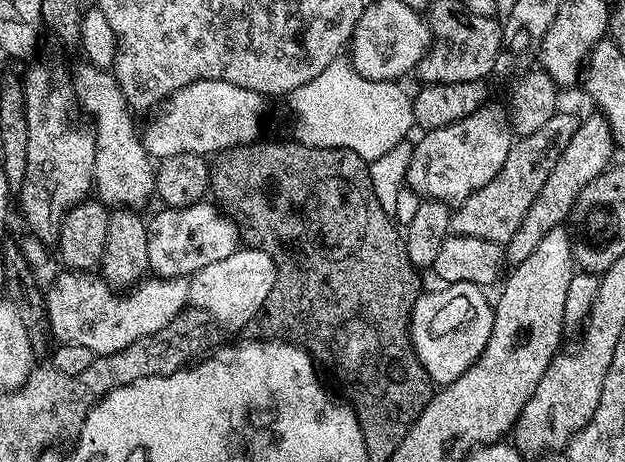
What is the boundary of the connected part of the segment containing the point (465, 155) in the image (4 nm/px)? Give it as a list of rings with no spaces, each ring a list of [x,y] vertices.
[[[484,103],[480,109],[473,111],[457,123],[424,132],[423,138],[414,142],[406,184],[421,198],[441,201],[450,207],[460,205],[462,201],[469,199],[473,191],[485,187],[485,183],[489,183],[489,179],[493,179],[497,171],[501,171],[501,163],[505,163],[513,144],[513,129],[509,124],[508,110],[504,106],[502,109],[499,105],[491,104]]]

